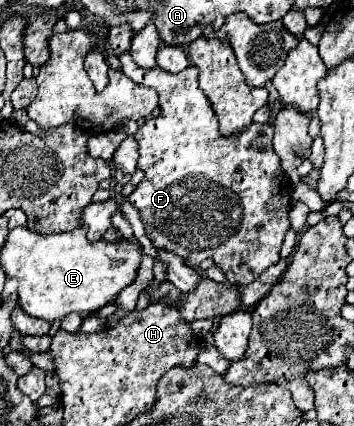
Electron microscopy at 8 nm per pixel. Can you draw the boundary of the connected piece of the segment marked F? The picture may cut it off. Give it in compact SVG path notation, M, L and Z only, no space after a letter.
M129 50L119 54L119 62L121 70L135 84L145 84L159 92L161 116L141 124L135 134L135 140L139 142L139 168L145 172L145 178L129 196L129 202L141 214L149 240L155 248L177 254L189 266L199 266L205 258L211 258L231 284L251 284L269 266L279 262L279 250L289 230L291 182L285 178L279 156L273 152L273 126L253 122L251 128L225 138L219 134L215 112L199 88L199 70L195 66L189 66L179 74L165 72L159 66L139 68L131 60Z

